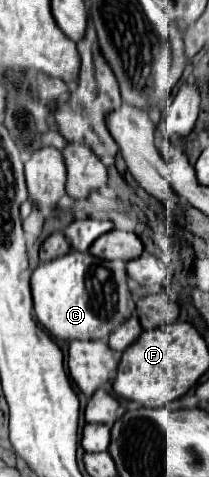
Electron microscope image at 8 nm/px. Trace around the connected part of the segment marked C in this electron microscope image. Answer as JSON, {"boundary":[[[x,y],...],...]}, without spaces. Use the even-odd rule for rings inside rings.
{"boundary":[[[71,250],[69,254],[55,258],[47,264],[41,264],[31,274],[31,292],[35,304],[35,318],[43,328],[57,340],[103,340],[113,330],[117,330],[125,318],[133,316],[135,304],[131,300],[131,292],[127,288],[127,274],[119,264],[103,260],[103,274],[93,274],[95,264],[87,264],[81,252]]]}

